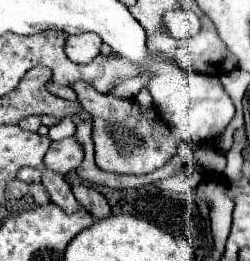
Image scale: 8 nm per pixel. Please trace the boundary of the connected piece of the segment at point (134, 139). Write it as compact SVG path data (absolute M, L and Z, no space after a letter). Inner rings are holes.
M77 84L73 88L77 92L79 104L93 116L93 142L95 142L95 162L101 170L105 172L115 172L115 174L149 174L161 166L165 166L173 156L177 149L175 138L169 134L167 126L163 126L163 122L151 120L147 114L141 112L137 100L121 100L113 94L97 94L89 84Z

